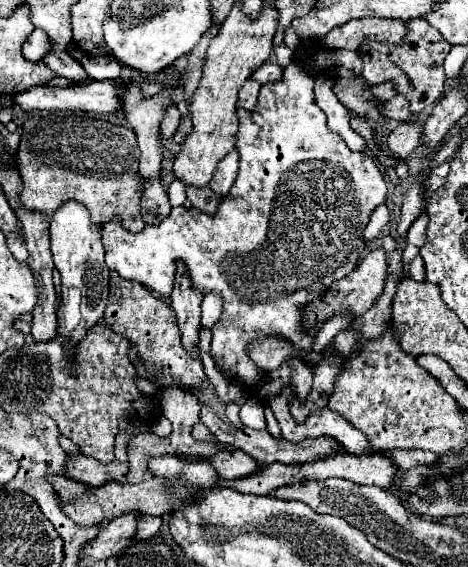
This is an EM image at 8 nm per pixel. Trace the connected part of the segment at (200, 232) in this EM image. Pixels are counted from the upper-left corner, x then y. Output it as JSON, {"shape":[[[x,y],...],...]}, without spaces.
{"shape":[[[291,63],[283,69],[279,81],[261,87],[255,111],[239,109],[239,173],[215,217],[185,211],[181,205],[173,207],[160,225],[145,225],[141,233],[127,231],[119,217],[103,225],[107,267],[123,279],[139,281],[157,295],[169,297],[175,281],[175,259],[185,259],[199,293],[223,293],[225,313],[221,313],[219,323],[213,327],[211,357],[225,377],[235,379],[253,395],[259,395],[261,385],[267,383],[267,371],[251,361],[247,347],[257,339],[277,335],[299,353],[311,351],[321,323],[309,327],[307,321],[303,321],[305,307],[325,297],[335,281],[345,279],[357,267],[359,255],[365,249],[363,231],[369,217],[387,199],[385,179],[373,159],[365,153],[351,151],[335,133],[327,131],[325,113],[315,103],[313,85],[315,79]]]}

